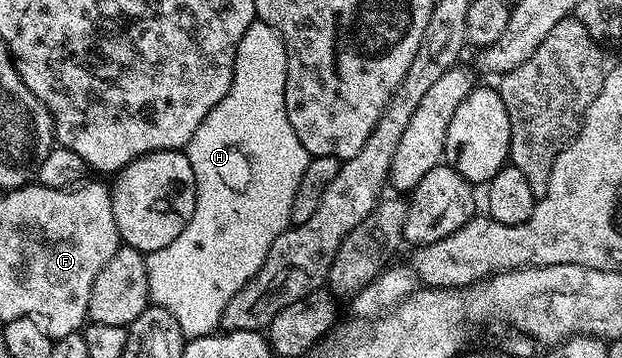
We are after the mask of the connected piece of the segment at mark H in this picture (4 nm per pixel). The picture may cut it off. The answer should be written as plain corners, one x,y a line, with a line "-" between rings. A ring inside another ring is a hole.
255,21
244,33
236,49
232,85
221,101
204,117
200,129
192,133
184,150
196,177
196,205
188,225
180,237
164,249
146,255
148,289
153,306
168,309
176,317
187,340
215,334
222,320
224,309
236,293
264,265
271,245
291,226
292,197
296,185
304,177
311,155
300,145
300,137
288,121
284,105
286,84
286,50
278,31
268,24

